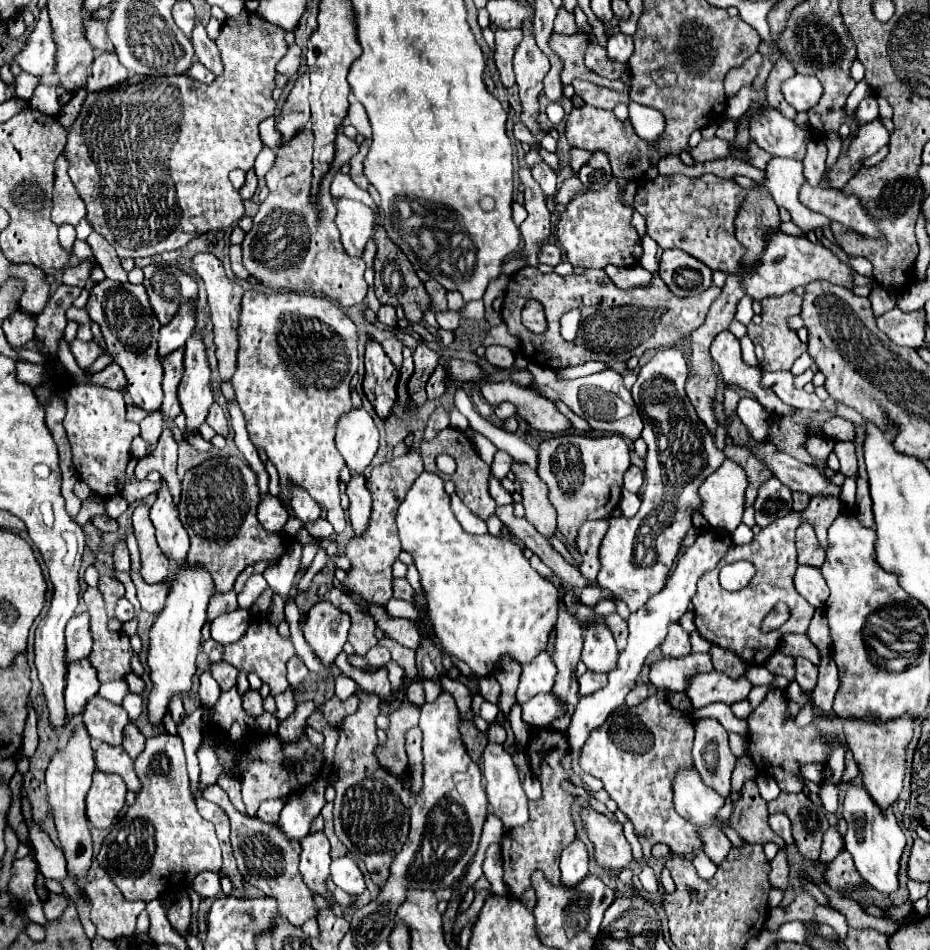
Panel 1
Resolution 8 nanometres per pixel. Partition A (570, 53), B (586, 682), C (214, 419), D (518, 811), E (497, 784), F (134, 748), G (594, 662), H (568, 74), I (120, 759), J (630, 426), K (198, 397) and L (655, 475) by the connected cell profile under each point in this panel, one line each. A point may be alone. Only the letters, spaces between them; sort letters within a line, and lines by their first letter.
A H
B
C
D E
F
G
I
J
K
L

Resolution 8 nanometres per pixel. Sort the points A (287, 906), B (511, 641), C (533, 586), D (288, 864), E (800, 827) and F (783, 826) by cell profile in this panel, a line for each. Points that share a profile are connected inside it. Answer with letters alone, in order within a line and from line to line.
A D
B C
E
F

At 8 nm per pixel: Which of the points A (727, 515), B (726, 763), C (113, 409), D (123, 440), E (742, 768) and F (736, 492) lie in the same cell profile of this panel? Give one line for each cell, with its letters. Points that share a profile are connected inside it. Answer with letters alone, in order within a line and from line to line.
A F
B
C D
E

